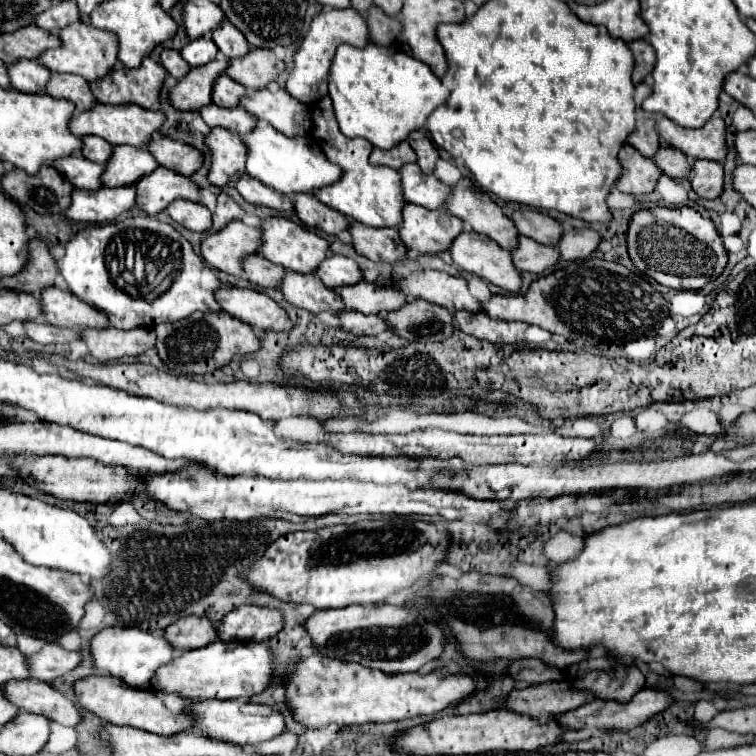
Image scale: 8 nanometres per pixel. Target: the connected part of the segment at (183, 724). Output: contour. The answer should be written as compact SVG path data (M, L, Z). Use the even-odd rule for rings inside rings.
M101 674L81 678L73 684L73 688L75 688L75 696L77 696L79 704L85 710L93 712L103 722L119 724L119 726L133 726L133 728L141 728L145 732L163 734L163 736L177 734L181 730L191 728L191 720L181 710L185 706L189 706L193 700L183 698L179 694L163 694L163 692L155 692L155 690L137 690L131 686L125 686L125 682L121 682L119 678L101 676Z

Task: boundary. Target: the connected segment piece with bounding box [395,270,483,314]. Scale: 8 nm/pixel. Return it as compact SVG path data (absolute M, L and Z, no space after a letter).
M437 270L415 272L395 284L407 298L423 298L427 302L435 302L445 306L453 312L467 310L467 312L483 312L483 306L477 298L471 296L467 282L463 278L449 276Z

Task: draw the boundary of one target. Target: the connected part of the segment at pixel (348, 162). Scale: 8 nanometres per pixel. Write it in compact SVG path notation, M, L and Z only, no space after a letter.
M325 96L319 104L313 106L313 138L321 142L321 150L325 152L329 162L335 162L343 168L343 176L339 182L325 186L315 192L315 196L331 206L333 210L373 228L391 226L397 228L401 224L401 210L405 206L405 198L401 196L401 174L387 166L371 166L369 154L373 150L371 142L365 138L347 138L341 134L337 126L337 118L333 118L331 98Z

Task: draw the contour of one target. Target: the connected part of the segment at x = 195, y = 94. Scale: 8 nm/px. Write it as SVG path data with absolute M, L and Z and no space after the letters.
M227 58L191 68L191 72L171 90L173 106L179 110L201 110L201 106L209 106L213 102L213 82L217 80L217 74L225 74L225 66L229 66Z

